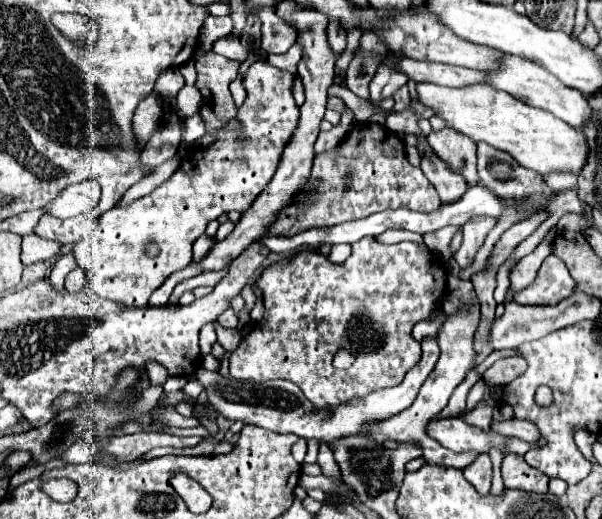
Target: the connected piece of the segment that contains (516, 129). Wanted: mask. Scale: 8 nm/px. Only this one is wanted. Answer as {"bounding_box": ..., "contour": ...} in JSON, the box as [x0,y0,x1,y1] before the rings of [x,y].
{"bounding_box":[418,82,586,174],"contour":[[[418,82],[418,100],[422,106],[434,110],[434,116],[442,118],[448,128],[472,138],[474,142],[484,140],[486,144],[508,152],[518,164],[538,174],[546,172],[574,172],[578,174],[584,166],[586,140],[584,134],[560,118],[522,104],[514,96],[502,90],[494,90],[488,84],[470,84],[462,88],[448,88],[432,82]]]}

